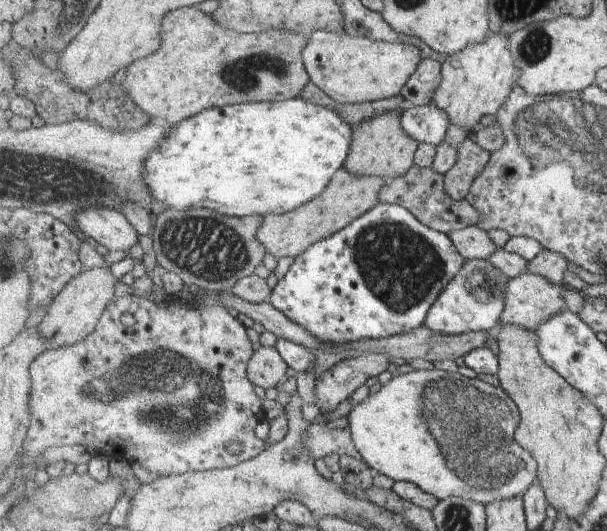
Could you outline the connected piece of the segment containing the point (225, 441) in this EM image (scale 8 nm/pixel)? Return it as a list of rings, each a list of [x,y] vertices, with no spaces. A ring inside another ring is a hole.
[[[123,296],[116,297],[106,313],[100,319],[97,329],[88,335],[82,342],[70,346],[61,346],[52,350],[47,349],[43,355],[39,355],[31,367],[31,377],[33,377],[33,395],[31,395],[31,431],[29,431],[29,441],[33,443],[31,447],[35,449],[25,449],[27,455],[23,457],[25,463],[31,459],[40,457],[41,452],[51,445],[82,445],[93,453],[125,460],[129,463],[137,463],[143,469],[155,477],[165,477],[170,475],[181,475],[187,472],[204,472],[217,468],[225,469],[238,466],[240,463],[253,459],[263,453],[267,446],[265,440],[259,439],[259,423],[267,419],[264,401],[255,393],[255,384],[250,380],[248,367],[258,346],[249,339],[247,328],[239,319],[229,313],[229,309],[221,304],[204,303],[201,306],[191,305],[186,301],[165,303],[153,303],[143,296]],[[231,441],[239,441],[242,451],[234,455],[229,453],[227,447],[231,447]]]

